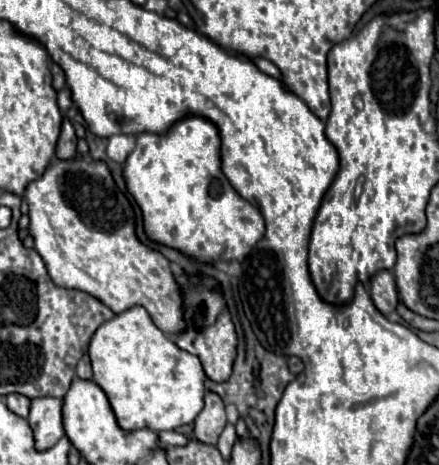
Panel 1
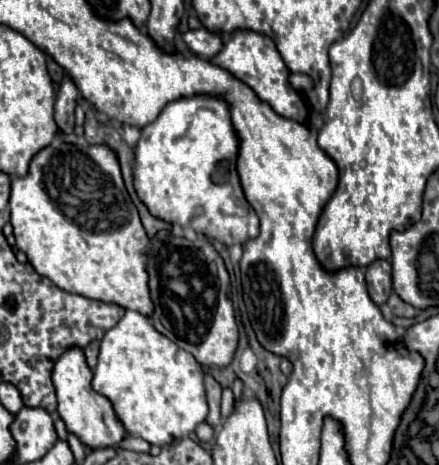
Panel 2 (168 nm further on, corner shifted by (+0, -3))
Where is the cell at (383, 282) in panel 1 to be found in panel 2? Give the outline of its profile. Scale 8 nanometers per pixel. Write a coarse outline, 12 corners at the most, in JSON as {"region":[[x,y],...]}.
{"region":[[375,260],[365,270],[367,290],[377,306],[393,290],[389,260]]}

